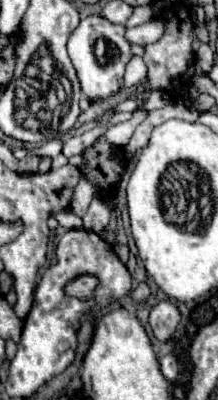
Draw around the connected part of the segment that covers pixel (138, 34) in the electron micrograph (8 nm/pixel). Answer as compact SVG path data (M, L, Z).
M153 18L149 20L147 24L143 26L137 26L137 28L129 28L125 32L125 40L129 44L141 44L141 46L147 46L147 44L153 44L161 38L165 26L161 26L161 20L159 18Z

